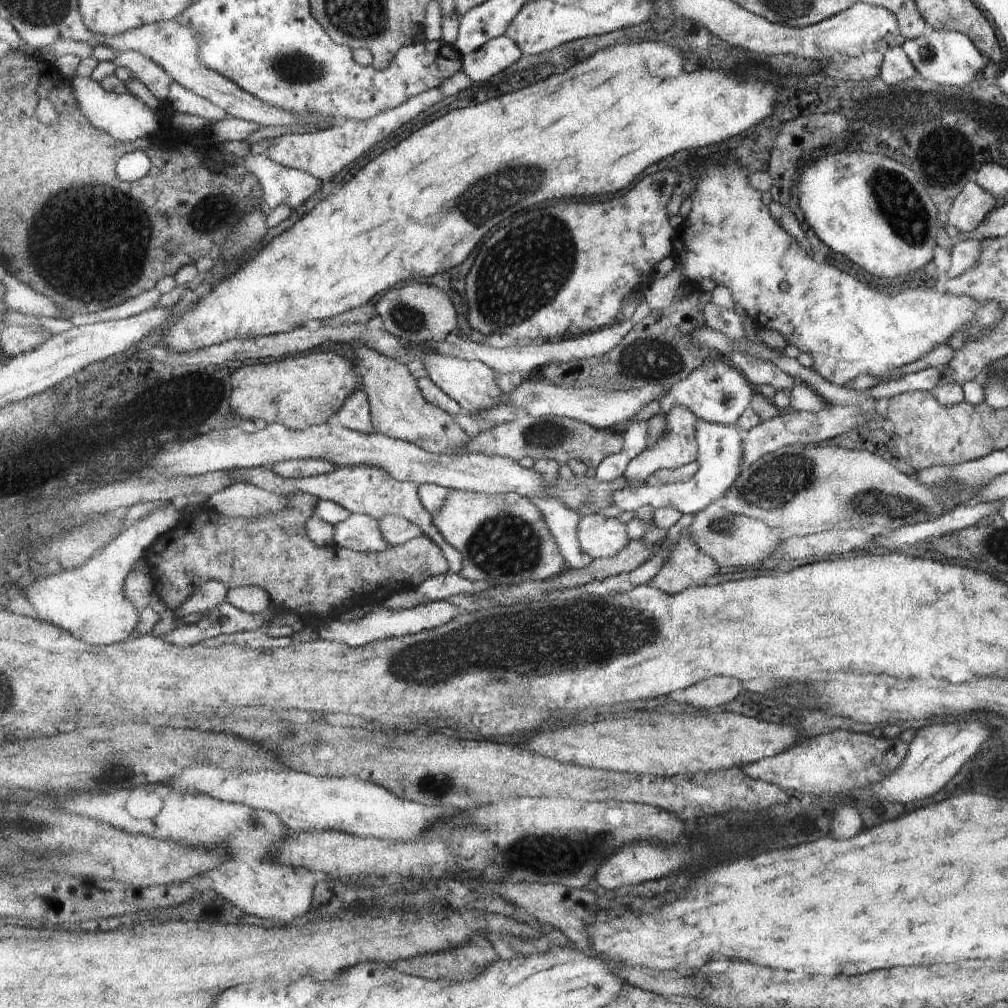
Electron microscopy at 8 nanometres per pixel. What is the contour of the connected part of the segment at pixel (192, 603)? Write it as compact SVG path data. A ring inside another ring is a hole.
M209 581L206 585L190 597L181 609L170 611L175 618L186 617L189 614L197 613L205 614L219 607L229 595L229 589L221 581Z

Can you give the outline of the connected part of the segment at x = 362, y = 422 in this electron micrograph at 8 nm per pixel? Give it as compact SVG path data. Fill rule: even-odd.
M359 386L355 390L355 394L337 412L339 425L355 430L355 432L363 432L363 434L373 434L373 432L377 434L377 430L371 423L371 418L370 405L364 386Z

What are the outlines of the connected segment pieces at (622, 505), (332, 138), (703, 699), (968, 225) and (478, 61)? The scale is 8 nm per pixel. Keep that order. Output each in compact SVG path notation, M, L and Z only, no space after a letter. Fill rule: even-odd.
M696 418L695 434L699 448L698 470L690 478L681 480L678 484L650 483L646 489L621 489L614 494L614 506L623 511L638 512L641 507L652 506L655 510L667 507L675 508L683 514L696 515L709 503L719 503L723 493L729 491L731 483L743 469L741 460L742 436L732 426L707 423Z
M439 88L429 90L418 96L409 98L397 108L379 112L377 116L369 120L345 120L329 129L323 129L309 134L283 134L269 140L267 157L278 164L289 168L301 170L315 176L321 181L333 180L341 170L345 170L351 162L361 158L365 152L369 152L375 144L383 142L391 134L395 134L403 124L409 124L429 108L437 106L445 96L439 92Z
M714 676L690 686L689 690L684 690L684 698L687 704L701 712L710 712L715 706L731 702L740 694L741 689L741 683L736 678Z
M971 181L953 198L947 210L946 224L955 227L961 234L972 232L993 211L995 204L997 198Z
M501 36L487 42L477 52L463 56L463 72L473 84L487 82L495 74L513 66L521 56L521 46L513 38Z

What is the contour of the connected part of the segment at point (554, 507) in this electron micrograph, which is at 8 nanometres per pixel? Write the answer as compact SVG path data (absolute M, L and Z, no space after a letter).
M533 497L531 500L546 518L568 568L581 570L591 566L594 559L581 548L578 537L582 516L558 499Z

